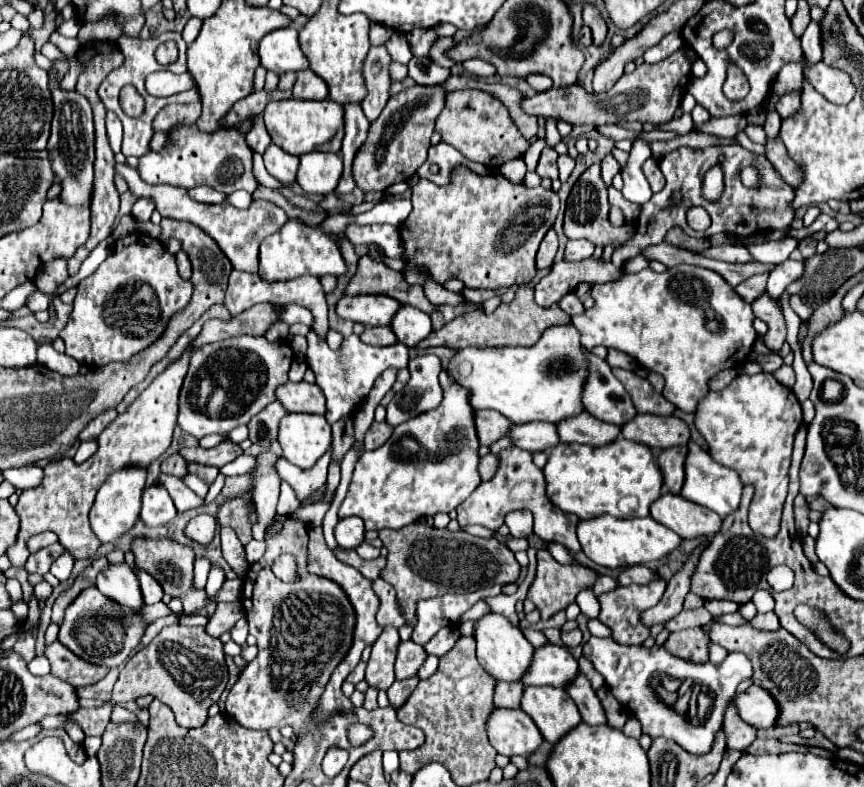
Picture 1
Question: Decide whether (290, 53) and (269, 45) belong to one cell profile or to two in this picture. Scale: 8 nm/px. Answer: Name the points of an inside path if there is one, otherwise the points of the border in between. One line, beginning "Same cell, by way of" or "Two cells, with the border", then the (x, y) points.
Same cell, by way of (278, 51)

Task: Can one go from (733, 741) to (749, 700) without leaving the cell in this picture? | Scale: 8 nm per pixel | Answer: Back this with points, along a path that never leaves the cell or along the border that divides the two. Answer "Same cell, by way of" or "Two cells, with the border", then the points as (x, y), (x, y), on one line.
Two cells, with the border (733, 702), (738, 717), (759, 732)

